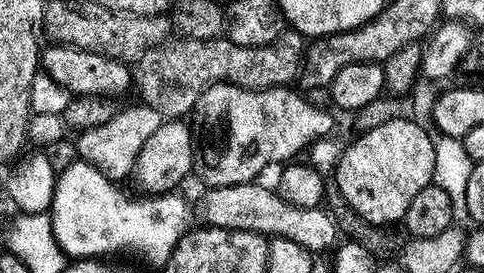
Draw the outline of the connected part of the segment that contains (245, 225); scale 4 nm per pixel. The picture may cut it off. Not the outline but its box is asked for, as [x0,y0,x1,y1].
[198,184,333,250]

